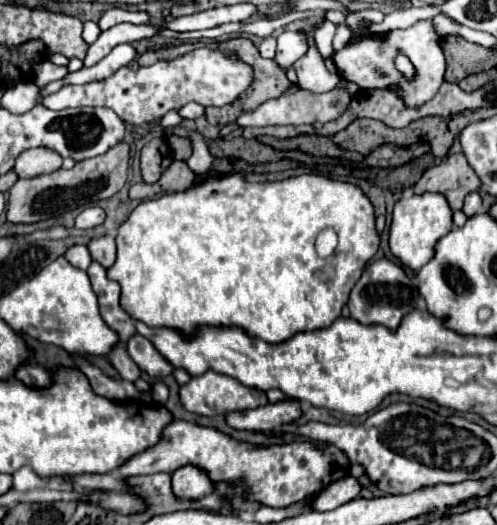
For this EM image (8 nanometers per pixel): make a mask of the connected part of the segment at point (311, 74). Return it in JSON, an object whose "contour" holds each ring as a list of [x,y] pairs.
{"contour":[[[312,25],[308,31],[304,31],[308,51],[302,59],[298,59],[294,63],[294,69],[298,75],[298,87],[310,89],[312,93],[326,93],[326,91],[332,91],[336,87],[336,83],[340,81],[340,75],[328,73],[328,69],[324,67],[324,57],[320,55],[320,51],[314,43],[316,27],[318,25]]]}

